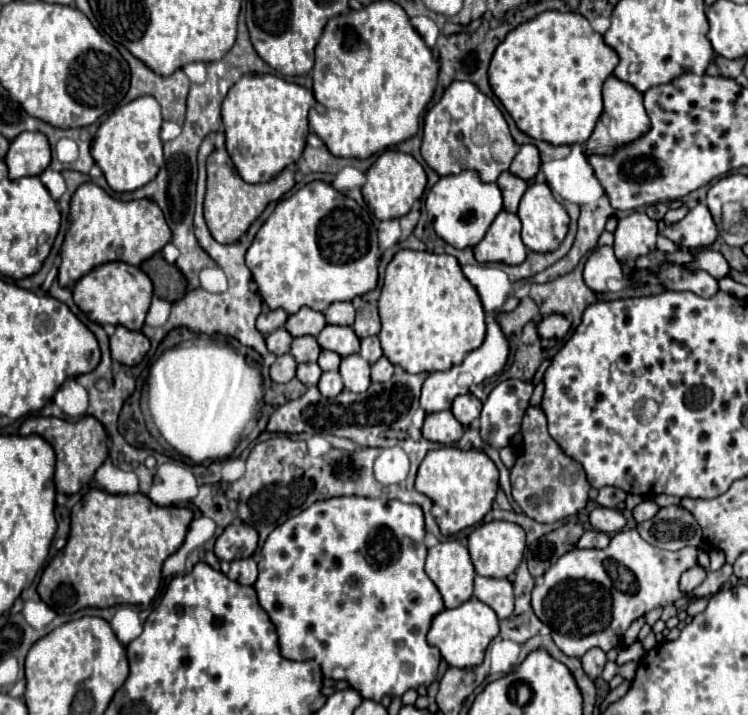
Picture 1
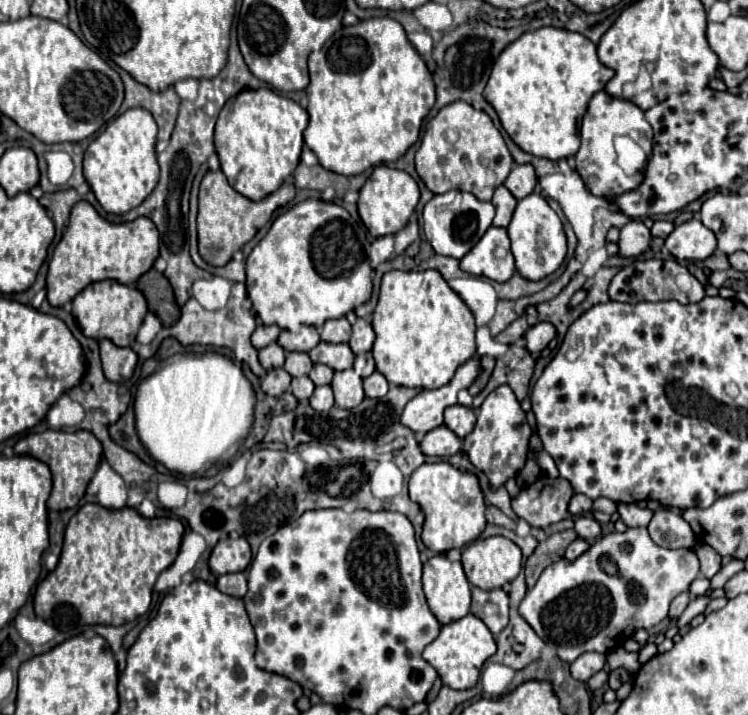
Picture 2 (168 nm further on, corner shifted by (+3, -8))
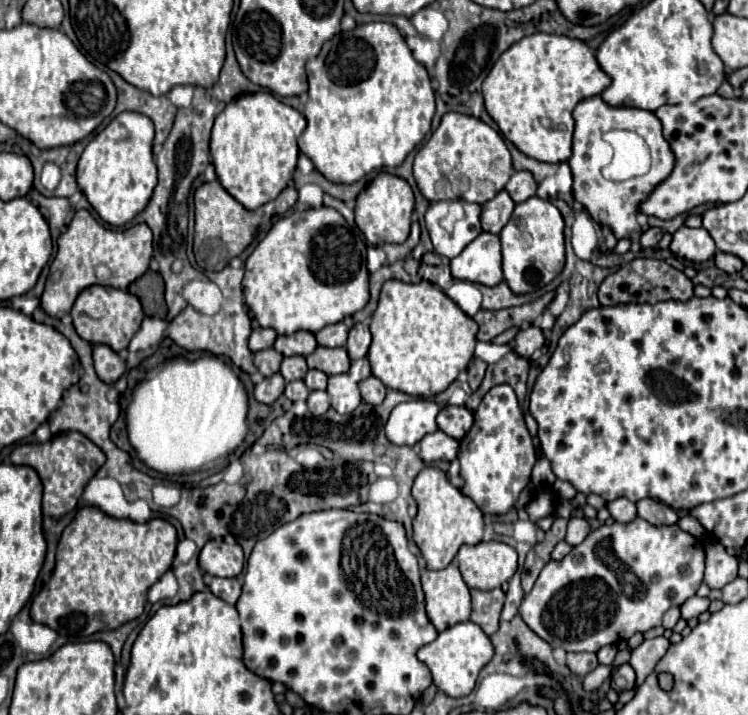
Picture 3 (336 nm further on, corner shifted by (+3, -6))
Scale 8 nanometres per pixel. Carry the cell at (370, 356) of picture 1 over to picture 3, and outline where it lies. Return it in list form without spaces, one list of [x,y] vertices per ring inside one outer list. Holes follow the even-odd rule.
[[[368,357],[352,361],[352,367],[350,367],[348,373],[352,375],[354,381],[364,381],[364,379],[368,379],[368,377],[372,375],[372,369],[370,369],[370,361],[368,361]]]

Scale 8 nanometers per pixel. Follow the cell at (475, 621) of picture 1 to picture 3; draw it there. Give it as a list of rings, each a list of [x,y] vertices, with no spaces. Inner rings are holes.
[[[464,621],[454,627],[448,627],[436,637],[436,641],[420,647],[418,651],[418,659],[428,665],[434,685],[450,697],[470,695],[470,691],[476,685],[480,669],[492,659],[492,655],[494,655],[494,647],[490,643],[490,637],[484,635],[482,627],[472,621]]]

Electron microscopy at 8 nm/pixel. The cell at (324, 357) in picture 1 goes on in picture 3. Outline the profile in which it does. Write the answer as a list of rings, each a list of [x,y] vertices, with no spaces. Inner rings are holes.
[[[310,369],[308,375],[304,377],[304,383],[310,391],[314,389],[326,389],[326,381],[328,381],[328,375],[324,371],[316,371],[316,369]]]

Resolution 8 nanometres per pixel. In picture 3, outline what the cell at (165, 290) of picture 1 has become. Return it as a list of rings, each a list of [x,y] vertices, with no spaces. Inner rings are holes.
[[[146,271],[140,279],[136,279],[128,287],[128,291],[140,299],[146,315],[160,317],[160,319],[168,315],[168,307],[164,303],[164,281],[160,273]]]

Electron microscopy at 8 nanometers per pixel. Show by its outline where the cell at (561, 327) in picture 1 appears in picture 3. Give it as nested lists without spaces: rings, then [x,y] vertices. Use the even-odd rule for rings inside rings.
[[[528,325],[524,329],[520,329],[520,333],[514,339],[514,351],[522,357],[530,357],[534,351],[538,351],[544,345],[544,331],[536,325]]]

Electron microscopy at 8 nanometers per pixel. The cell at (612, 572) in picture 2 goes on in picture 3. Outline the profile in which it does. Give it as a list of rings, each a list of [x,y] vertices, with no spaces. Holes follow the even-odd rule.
[[[644,519],[614,523],[610,527],[604,525],[592,531],[562,561],[550,561],[542,569],[532,591],[520,605],[520,615],[524,623],[552,647],[562,647],[564,651],[598,651],[604,645],[630,639],[636,631],[646,633],[648,629],[662,625],[662,615],[670,605],[682,605],[696,593],[702,583],[702,573],[702,545],[678,525],[654,527]]]

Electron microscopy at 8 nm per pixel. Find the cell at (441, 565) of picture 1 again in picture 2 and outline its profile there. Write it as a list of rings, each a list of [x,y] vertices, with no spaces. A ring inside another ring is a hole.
[[[434,555],[424,563],[422,583],[428,607],[440,625],[448,625],[470,613],[470,583],[460,561]]]

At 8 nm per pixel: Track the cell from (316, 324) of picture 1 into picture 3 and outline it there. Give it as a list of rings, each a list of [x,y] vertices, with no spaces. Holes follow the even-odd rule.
[[[296,331],[292,335],[280,335],[274,343],[276,351],[290,357],[290,355],[310,355],[316,349],[316,337],[310,331]]]

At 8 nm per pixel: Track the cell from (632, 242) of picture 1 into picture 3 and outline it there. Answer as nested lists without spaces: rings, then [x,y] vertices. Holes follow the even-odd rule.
[[[596,95],[596,97],[582,99],[576,105],[574,121],[576,121],[574,145],[572,145],[572,157],[568,159],[568,165],[574,175],[572,189],[574,189],[576,201],[580,201],[588,209],[588,213],[592,215],[594,221],[598,221],[600,225],[612,227],[616,239],[638,241],[642,235],[642,229],[636,221],[638,205],[650,195],[650,191],[660,181],[664,181],[670,175],[670,171],[674,167],[674,155],[672,155],[668,141],[662,137],[662,125],[658,121],[658,117],[652,111],[644,111],[644,109],[636,109],[636,107],[612,107],[600,95]],[[610,129],[636,131],[648,143],[648,147],[652,151],[652,169],[646,175],[630,179],[630,181],[622,181],[622,183],[604,179],[602,167],[608,165],[610,153],[608,153],[608,143],[602,139],[602,133],[606,133]]]

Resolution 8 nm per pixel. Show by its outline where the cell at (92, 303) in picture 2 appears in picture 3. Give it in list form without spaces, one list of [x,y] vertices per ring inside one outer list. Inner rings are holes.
[[[104,285],[86,287],[78,295],[70,315],[72,315],[72,321],[74,321],[76,333],[82,339],[86,339],[92,345],[106,343],[114,351],[122,351],[122,349],[128,347],[130,339],[134,337],[134,333],[138,331],[138,327],[144,319],[144,311],[142,311],[142,305],[140,305],[136,295],[132,295],[130,291],[124,291],[124,289],[104,287]]]

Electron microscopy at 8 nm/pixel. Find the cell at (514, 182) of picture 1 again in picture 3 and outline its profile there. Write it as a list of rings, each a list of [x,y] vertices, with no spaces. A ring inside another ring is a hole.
[[[502,189],[494,199],[482,205],[482,229],[488,233],[500,233],[508,223],[514,205],[516,203],[512,201],[512,197]]]

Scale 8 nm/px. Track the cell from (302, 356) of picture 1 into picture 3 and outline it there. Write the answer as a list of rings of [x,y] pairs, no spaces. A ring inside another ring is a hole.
[[[292,355],[292,357],[284,357],[282,365],[280,365],[280,373],[286,381],[294,381],[294,379],[304,379],[308,371],[306,359],[302,355]]]

